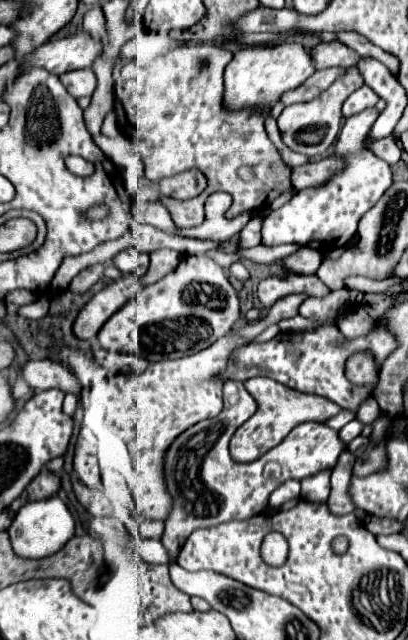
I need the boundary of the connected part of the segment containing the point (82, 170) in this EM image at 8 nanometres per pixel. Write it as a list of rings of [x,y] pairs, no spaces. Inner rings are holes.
[[[69,156],[69,158],[65,160],[65,164],[67,164],[67,168],[69,168],[73,174],[77,174],[77,176],[91,176],[91,172],[95,172],[93,164],[87,162],[87,160],[81,158],[81,156]]]

